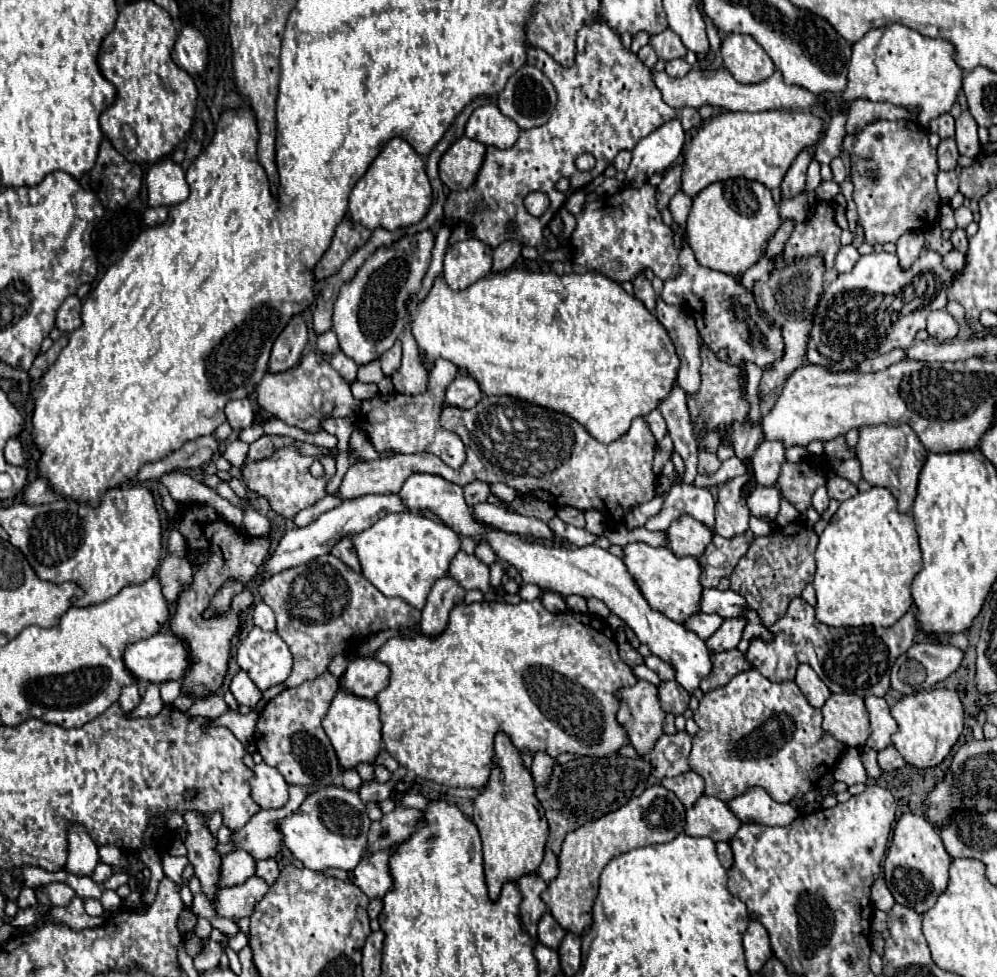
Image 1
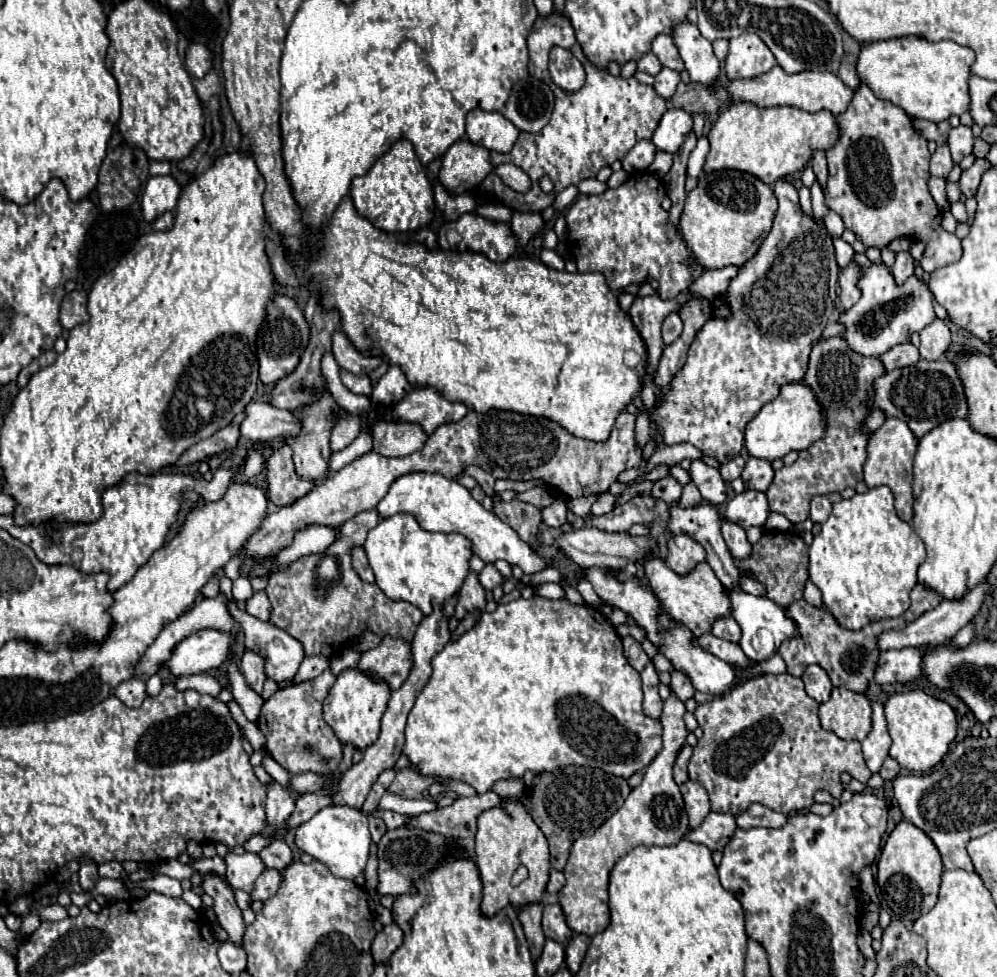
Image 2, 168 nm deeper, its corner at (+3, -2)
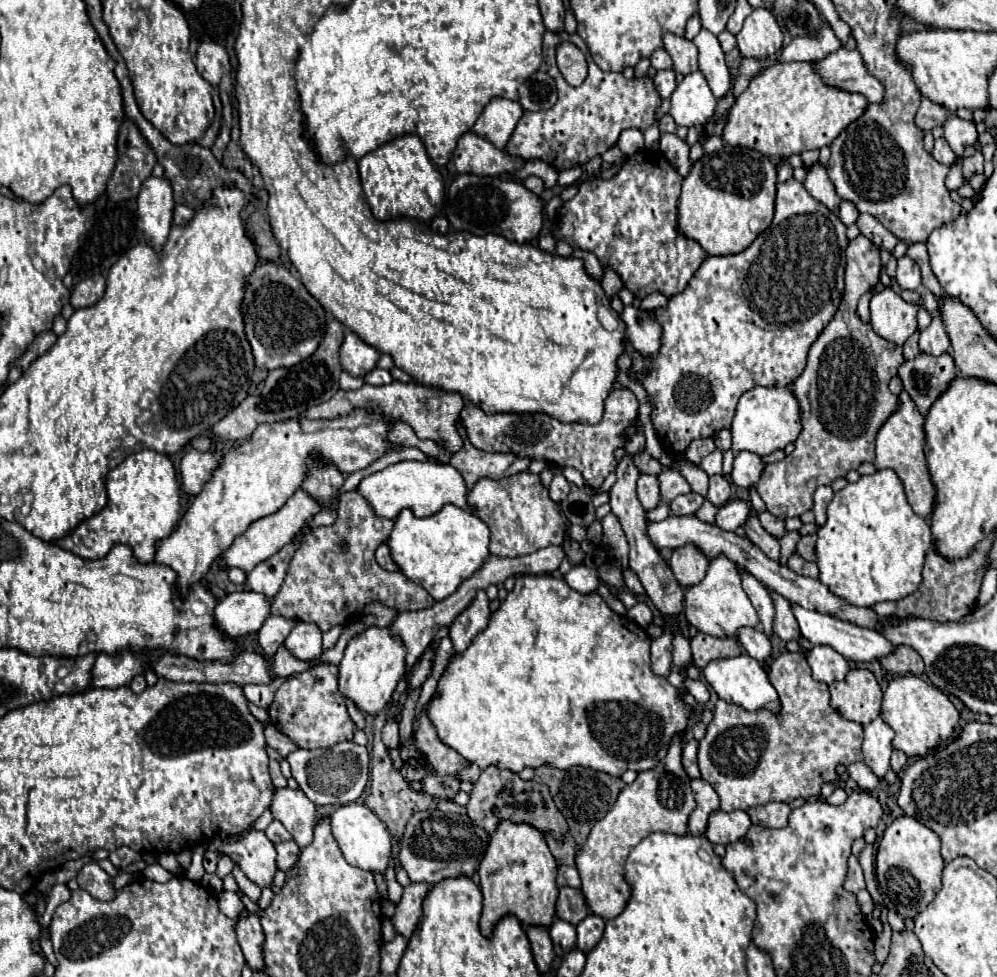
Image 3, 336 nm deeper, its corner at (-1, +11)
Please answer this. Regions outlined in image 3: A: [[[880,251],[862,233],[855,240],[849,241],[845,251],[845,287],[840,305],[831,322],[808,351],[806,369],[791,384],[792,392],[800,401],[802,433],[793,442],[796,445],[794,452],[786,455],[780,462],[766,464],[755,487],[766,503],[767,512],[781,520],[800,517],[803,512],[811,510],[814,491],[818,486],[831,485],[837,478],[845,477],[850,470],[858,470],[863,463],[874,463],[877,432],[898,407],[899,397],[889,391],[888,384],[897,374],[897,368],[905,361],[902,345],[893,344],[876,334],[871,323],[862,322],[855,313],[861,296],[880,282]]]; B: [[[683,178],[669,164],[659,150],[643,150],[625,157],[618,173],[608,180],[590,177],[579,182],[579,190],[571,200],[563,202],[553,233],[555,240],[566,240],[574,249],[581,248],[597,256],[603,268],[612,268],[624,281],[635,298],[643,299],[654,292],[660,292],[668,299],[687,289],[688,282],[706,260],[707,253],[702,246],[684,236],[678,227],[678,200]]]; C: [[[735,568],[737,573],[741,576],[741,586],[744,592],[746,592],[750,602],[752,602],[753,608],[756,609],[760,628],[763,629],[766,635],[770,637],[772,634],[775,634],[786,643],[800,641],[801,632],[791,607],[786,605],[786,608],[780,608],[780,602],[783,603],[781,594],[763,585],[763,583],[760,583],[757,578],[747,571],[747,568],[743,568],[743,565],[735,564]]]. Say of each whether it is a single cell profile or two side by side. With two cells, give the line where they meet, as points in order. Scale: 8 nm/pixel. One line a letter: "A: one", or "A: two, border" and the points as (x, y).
A: one
B: one
C: two, border (765, 586), (774, 610), (771, 626), (773, 633)

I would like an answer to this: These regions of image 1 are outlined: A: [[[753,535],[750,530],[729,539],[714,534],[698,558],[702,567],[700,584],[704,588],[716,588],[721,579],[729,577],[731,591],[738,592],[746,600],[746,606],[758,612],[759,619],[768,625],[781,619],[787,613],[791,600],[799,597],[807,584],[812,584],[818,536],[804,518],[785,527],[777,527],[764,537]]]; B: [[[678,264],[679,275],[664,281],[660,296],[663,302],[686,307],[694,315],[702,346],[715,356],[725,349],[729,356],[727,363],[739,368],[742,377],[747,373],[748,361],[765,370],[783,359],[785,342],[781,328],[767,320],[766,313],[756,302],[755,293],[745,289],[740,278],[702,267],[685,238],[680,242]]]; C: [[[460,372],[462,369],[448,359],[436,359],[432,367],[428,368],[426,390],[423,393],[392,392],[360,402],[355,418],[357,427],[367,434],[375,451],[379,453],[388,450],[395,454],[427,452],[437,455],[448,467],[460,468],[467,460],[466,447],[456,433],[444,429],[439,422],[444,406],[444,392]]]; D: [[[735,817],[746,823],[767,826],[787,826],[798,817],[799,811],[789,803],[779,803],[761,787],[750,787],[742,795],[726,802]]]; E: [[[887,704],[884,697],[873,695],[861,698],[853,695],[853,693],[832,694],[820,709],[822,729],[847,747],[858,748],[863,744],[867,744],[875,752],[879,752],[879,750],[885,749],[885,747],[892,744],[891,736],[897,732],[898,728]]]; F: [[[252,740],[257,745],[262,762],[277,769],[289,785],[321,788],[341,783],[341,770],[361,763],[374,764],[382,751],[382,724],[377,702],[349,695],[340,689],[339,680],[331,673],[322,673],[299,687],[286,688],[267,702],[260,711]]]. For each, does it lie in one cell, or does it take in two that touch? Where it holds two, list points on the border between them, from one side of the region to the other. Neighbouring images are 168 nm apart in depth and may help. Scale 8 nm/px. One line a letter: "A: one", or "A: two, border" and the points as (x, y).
A: two, border (754, 537), (746, 551), (736, 562), (729, 576)
B: one
C: one
D: one
E: two, border (864, 698), (863, 701), (870, 728), (870, 734), (865, 741), (866, 743)
F: two, border (339, 688), (324, 714), (321, 726), (333, 747), (334, 755), (341, 769)

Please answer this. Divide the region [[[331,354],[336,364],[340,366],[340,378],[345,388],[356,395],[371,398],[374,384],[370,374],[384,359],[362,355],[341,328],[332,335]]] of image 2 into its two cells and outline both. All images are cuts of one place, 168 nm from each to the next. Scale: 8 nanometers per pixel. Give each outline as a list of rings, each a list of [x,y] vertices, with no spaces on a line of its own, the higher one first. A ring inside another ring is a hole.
[[[341,328],[334,331],[332,335],[331,354],[336,364],[340,366],[340,370],[345,370],[348,373],[359,376],[370,375],[384,361],[381,357],[367,357],[362,355],[352,345],[346,334],[341,331]]]
[[[341,370],[340,378],[342,384],[345,385],[345,388],[347,388],[349,392],[371,398],[374,384],[369,374],[359,376]]]

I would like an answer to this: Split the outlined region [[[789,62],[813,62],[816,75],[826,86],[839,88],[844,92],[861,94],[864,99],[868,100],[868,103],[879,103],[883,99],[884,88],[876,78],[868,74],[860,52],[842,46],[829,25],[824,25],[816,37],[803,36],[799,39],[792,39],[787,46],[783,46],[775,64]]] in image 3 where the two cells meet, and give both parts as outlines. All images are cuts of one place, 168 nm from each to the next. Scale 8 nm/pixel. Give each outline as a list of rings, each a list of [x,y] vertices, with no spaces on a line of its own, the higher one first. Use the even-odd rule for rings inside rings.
[[[824,25],[816,37],[803,36],[792,39],[787,46],[783,46],[775,64],[821,60],[826,55],[839,50],[840,47],[842,44],[835,36],[834,30],[829,25]]]
[[[842,46],[821,60],[813,61],[813,65],[816,75],[826,86],[861,94],[868,103],[879,103],[883,99],[882,84],[868,74],[862,55],[856,49]]]

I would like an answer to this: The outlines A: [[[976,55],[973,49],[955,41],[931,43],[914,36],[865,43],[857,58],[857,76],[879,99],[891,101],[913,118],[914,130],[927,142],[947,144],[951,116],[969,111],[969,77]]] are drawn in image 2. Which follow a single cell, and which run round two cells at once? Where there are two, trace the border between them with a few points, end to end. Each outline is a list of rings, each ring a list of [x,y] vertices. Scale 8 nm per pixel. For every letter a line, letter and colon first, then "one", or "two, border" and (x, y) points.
A: two, border (913, 118), (924, 118), (933, 122), (946, 120)

